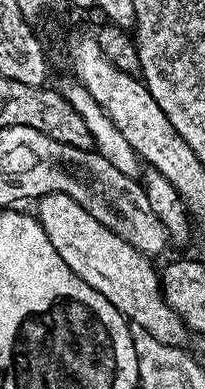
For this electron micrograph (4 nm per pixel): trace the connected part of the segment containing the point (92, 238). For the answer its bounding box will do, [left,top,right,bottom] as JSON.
[36,193,184,345]

